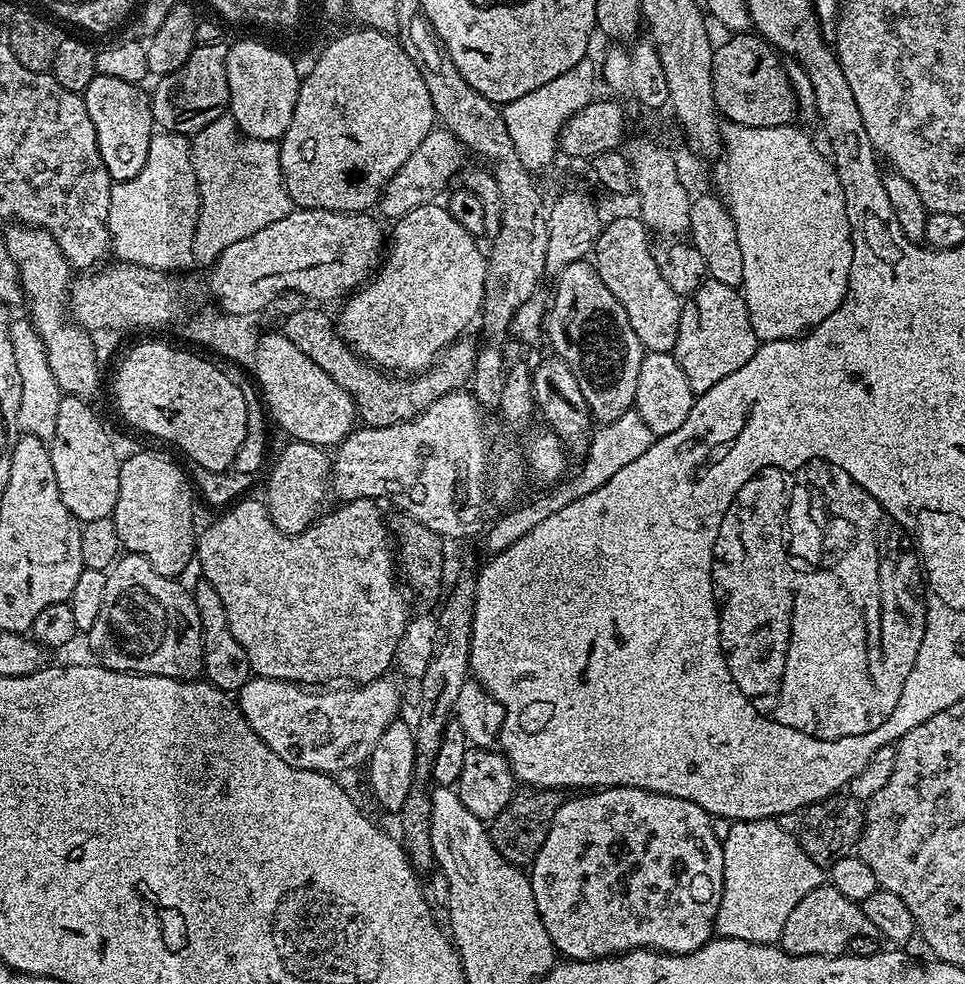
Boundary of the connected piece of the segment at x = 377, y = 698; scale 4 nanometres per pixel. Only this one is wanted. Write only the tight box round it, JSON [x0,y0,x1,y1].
[238,675,401,774]

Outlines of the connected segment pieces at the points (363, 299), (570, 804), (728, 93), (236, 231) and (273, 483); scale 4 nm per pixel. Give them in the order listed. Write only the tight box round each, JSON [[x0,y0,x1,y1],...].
[[338,202,488,374],[530,788,724,960],[712,30,798,128],[190,114,294,265],[266,439,330,536]]

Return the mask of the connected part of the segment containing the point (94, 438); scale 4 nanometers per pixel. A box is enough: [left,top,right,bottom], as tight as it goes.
[48,395,121,522]

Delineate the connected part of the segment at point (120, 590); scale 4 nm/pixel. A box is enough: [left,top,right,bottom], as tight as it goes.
[86,554,204,680]

